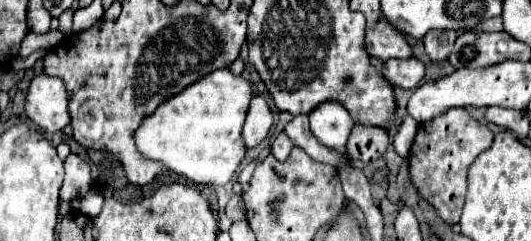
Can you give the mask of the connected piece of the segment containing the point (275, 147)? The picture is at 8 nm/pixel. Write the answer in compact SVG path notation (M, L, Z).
M280 133L280 135L274 139L274 143L272 143L272 155L274 155L276 159L284 161L284 159L290 155L292 147L294 147L294 143L292 143L284 133Z

